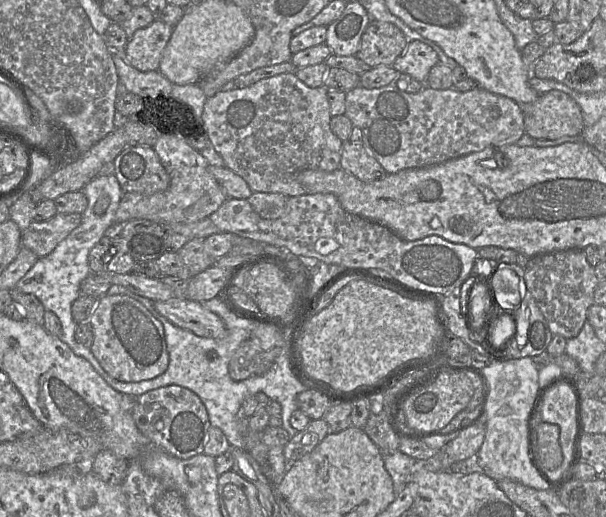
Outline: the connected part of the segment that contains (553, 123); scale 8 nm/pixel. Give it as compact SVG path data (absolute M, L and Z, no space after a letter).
M551 90L522 107L525 133L534 139L580 137L584 129L580 106L564 92Z

